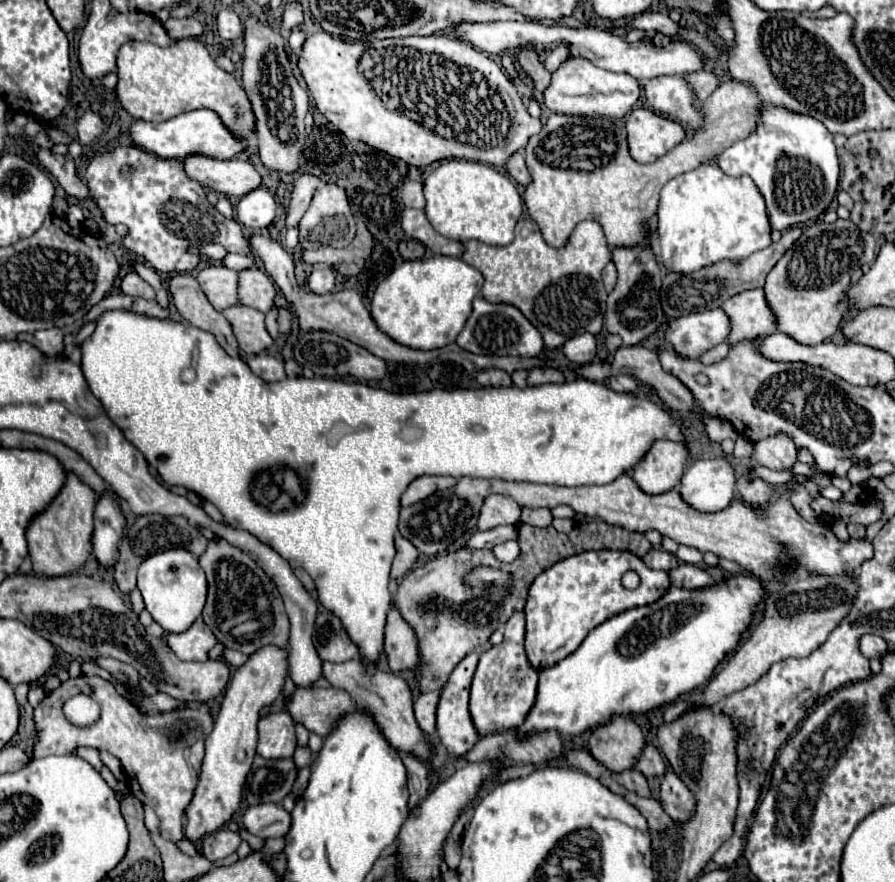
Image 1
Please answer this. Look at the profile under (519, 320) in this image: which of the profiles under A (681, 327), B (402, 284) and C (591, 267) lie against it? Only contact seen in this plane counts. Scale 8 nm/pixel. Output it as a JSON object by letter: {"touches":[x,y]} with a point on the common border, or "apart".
{"A":"apart","B":{"touches":[468,317]},"C":{"touches":[520,311]}}

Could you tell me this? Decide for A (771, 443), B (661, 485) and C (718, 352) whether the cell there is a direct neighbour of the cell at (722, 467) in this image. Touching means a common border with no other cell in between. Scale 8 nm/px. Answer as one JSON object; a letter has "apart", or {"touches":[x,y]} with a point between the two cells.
{"A":"apart","B":{"touches":[682,474]},"C":"apart"}

